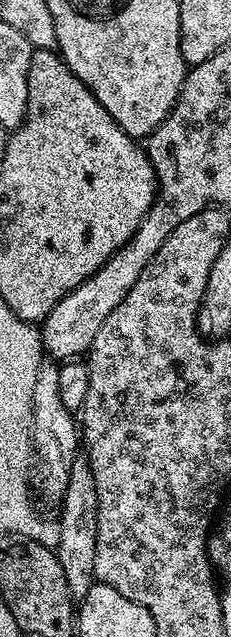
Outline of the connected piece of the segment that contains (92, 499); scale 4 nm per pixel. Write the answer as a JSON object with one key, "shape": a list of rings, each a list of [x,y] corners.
{"shape":[[[77,458],[70,469],[70,481],[64,498],[58,504],[60,510],[60,540],[54,543],[62,573],[66,573],[66,585],[73,600],[86,597],[96,578],[94,573],[94,549],[98,549],[98,493],[94,485],[94,473],[87,458]]]}

